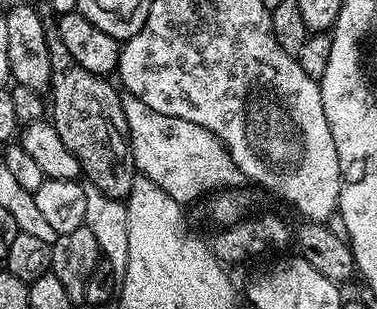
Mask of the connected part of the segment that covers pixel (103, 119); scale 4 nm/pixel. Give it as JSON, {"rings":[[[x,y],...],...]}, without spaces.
{"rings":[[[48,29],[45,37],[50,53],[50,121],[58,129],[58,137],[62,137],[66,149],[80,162],[83,178],[89,184],[92,182],[99,194],[111,201],[127,200],[134,164],[121,92],[115,86],[112,88],[105,76],[82,69],[82,65],[70,57],[56,30]]]}

